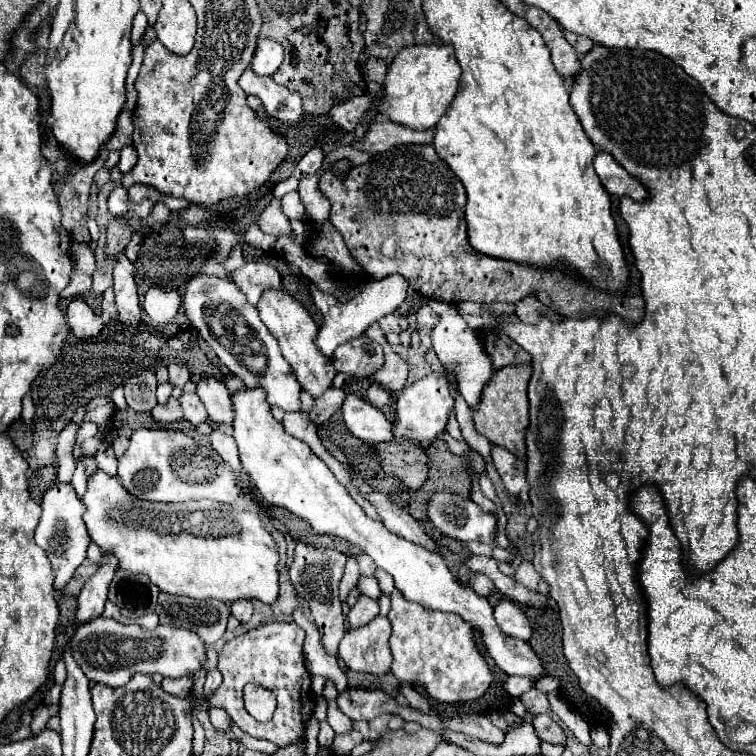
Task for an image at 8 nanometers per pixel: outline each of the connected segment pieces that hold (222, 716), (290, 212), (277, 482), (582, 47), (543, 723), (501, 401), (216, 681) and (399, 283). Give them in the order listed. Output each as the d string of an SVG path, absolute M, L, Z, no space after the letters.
M210 708L208 714L210 714L210 722L212 722L212 726L214 726L216 730L220 730L220 732L230 732L232 720L230 720L230 716L228 716L226 710L222 710L222 708Z
M298 192L284 194L280 202L282 202L282 212L284 212L290 220L300 220L300 218L304 218L304 204L302 204Z
M260 388L232 394L232 404L236 410L232 426L234 440L238 444L238 456L264 502L282 506L292 514L308 520L318 534L332 534L360 546L378 568L386 570L394 578L396 590L402 592L406 600L418 602L432 610L454 612L462 616L472 628L480 630L486 652L494 658L502 672L526 676L532 680L532 684L546 676L546 670L532 646L520 638L504 634L494 620L490 602L476 594L468 584L462 584L450 572L440 554L432 554L422 546L388 534L380 520L370 520L364 514L364 510L350 498L346 488L338 484L328 466L310 450L310 446L286 434L284 426L272 418L270 406Z
M564 30L564 36L566 36L566 40L576 48L576 52L578 52L580 56L588 54L588 50L594 48L594 42L592 42L590 38L584 38L584 36L578 36L578 34L574 34L574 32L566 32L566 30Z
M538 714L532 722L534 730L536 730L536 736L544 742L550 742L550 744L558 744L558 746L564 746L566 744L566 734L562 732L562 728L546 714Z
M520 364L520 366L506 366L498 370L488 386L484 388L480 406L472 412L472 420L476 426L476 432L484 434L490 442L510 450L518 458L526 456L526 426L528 426L528 398L526 388L532 376L532 366Z
M218 669L206 671L206 681L204 683L204 694L209 696L218 688L222 682L222 675Z
M390 274L390 276L382 278L382 280L370 280L370 282L366 282L366 286L360 290L358 296L354 296L348 304L340 304L334 296L324 294L320 288L316 288L314 284L310 284L310 294L314 298L314 304L320 308L322 316L324 316L324 326L320 328L320 332L316 336L316 346L326 356L332 356L332 352L340 344L344 344L344 342L360 336L372 322L376 322L376 320L380 320L380 318L396 312L396 308L406 300L408 288L410 288L410 284L408 284L408 280L404 276Z

